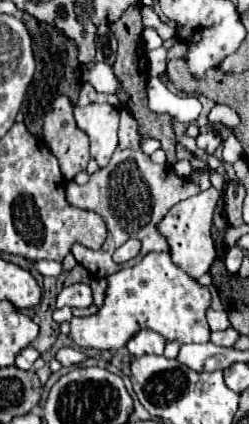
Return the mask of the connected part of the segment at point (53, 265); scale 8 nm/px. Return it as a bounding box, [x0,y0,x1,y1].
[32,260,62,276]

